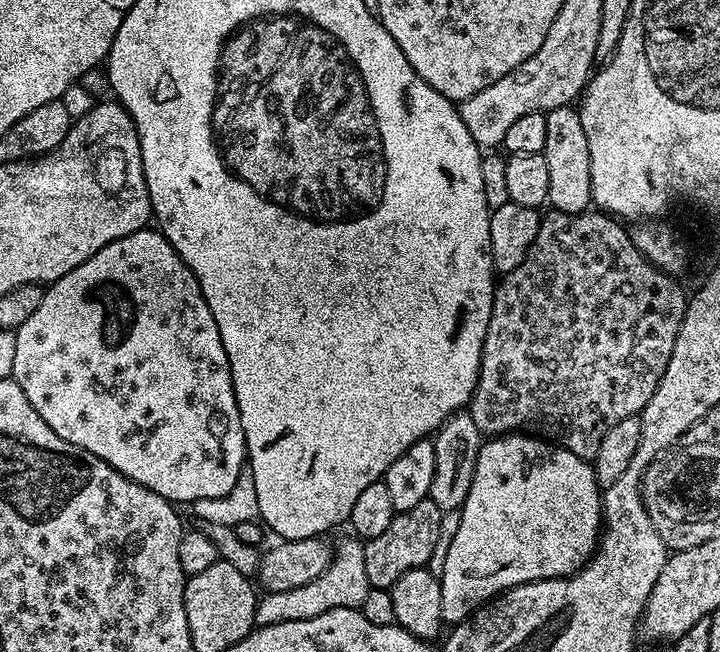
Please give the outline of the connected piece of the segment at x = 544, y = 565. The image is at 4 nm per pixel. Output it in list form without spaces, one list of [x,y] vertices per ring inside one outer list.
[[[500,434],[497,437],[497,440],[485,439],[481,443],[478,462],[474,466],[474,482],[470,482],[470,494],[466,494],[466,502],[458,510],[460,514],[458,531],[454,534],[454,542],[450,542],[450,550],[446,550],[446,562],[439,576],[442,586],[442,618],[448,626],[461,624],[481,604],[488,603],[492,597],[499,596],[508,588],[529,584],[535,580],[573,576],[592,559],[602,535],[602,490],[596,485],[596,475],[589,461],[578,458],[578,454],[570,454],[570,450],[532,434]]]

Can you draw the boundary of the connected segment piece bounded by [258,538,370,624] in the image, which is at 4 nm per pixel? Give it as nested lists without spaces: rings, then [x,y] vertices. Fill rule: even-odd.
[[[359,539],[344,540],[334,548],[330,566],[314,582],[289,592],[270,592],[261,595],[258,600],[258,620],[260,624],[277,624],[278,622],[294,622],[306,618],[318,618],[318,614],[326,614],[326,610],[335,608],[359,609],[369,590],[366,578],[366,562],[364,561],[364,544]]]

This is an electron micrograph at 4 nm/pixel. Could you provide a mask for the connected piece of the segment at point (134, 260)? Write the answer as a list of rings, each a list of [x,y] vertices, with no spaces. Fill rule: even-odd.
[[[145,226],[134,234],[126,234],[114,242],[102,246],[102,250],[98,250],[98,254],[86,258],[86,262],[82,262],[82,266],[74,266],[74,270],[70,270],[70,274],[53,280],[51,284],[44,288],[44,297],[42,298],[42,303],[38,306],[38,310],[34,310],[34,314],[30,314],[30,318],[26,318],[26,322],[22,322],[22,326],[15,329],[16,345],[14,346],[14,370],[12,371],[11,379],[15,380],[18,386],[22,386],[26,398],[30,398],[30,406],[34,406],[34,410],[38,410],[38,414],[42,414],[42,422],[46,422],[46,426],[50,426],[50,430],[54,430],[54,434],[58,434],[58,438],[66,438],[66,442],[70,442],[82,450],[90,450],[90,454],[102,458],[107,464],[114,466],[114,470],[118,470],[126,478],[130,478],[142,486],[154,490],[154,494],[158,494],[162,498],[173,501],[180,506],[188,503],[188,505],[191,505],[198,500],[222,498],[226,494],[230,494],[230,490],[234,490],[234,482],[238,482],[241,472],[245,471],[246,468],[246,449],[244,446],[244,435],[242,434],[242,418],[238,418],[238,402],[234,398],[230,362],[226,358],[226,350],[222,346],[222,338],[218,334],[218,322],[214,322],[214,314],[210,314],[210,306],[206,306],[206,298],[198,286],[198,278],[192,273],[190,266],[186,266],[186,262],[182,262],[182,258],[174,250],[174,246],[170,246],[167,238],[160,231],[152,229],[151,232],[150,229],[151,227]]]

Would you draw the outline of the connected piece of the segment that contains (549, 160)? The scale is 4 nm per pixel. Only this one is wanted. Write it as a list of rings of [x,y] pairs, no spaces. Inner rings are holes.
[[[575,107],[555,108],[546,113],[546,146],[543,150],[546,166],[550,173],[550,194],[548,204],[557,212],[578,215],[589,211],[592,204],[590,180],[590,145],[586,143],[586,130],[582,130],[582,118]]]

